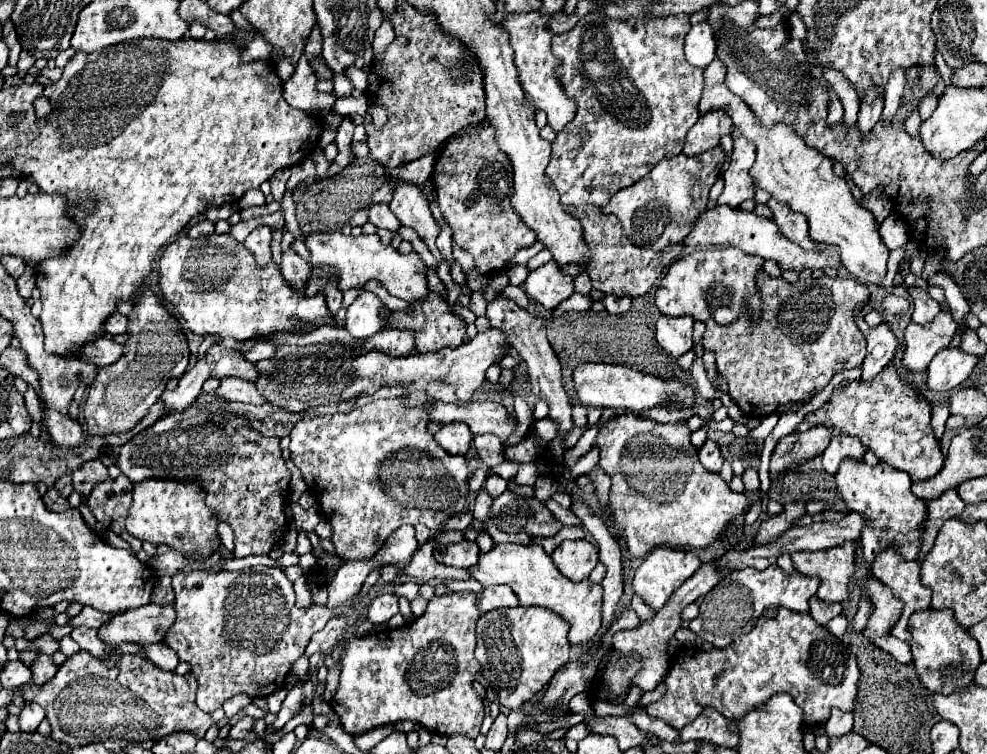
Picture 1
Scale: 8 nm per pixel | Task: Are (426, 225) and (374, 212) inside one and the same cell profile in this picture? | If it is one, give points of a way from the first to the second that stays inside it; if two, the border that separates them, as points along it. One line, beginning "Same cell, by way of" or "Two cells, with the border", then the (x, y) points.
Two cells, with the border (389, 205), (391, 211), (395, 214), (395, 217), (397, 217), (397, 219), (399, 219), (399, 221), (402, 223), (402, 226)

